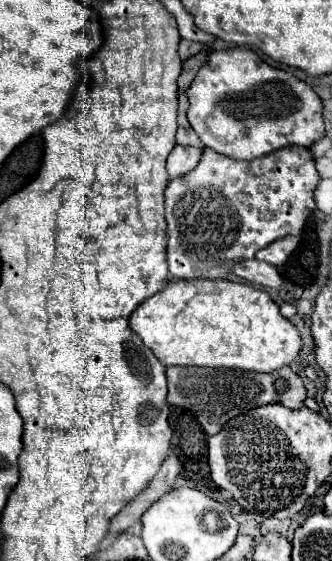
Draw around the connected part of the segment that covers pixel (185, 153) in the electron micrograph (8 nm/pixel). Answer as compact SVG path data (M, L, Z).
M176 145L170 155L168 155L168 161L166 161L166 171L168 171L168 177L182 177L184 173L192 171L194 165L200 161L200 155L202 151L196 149L196 147L182 147L182 145Z

